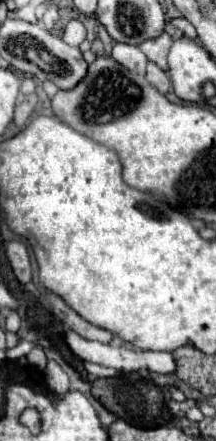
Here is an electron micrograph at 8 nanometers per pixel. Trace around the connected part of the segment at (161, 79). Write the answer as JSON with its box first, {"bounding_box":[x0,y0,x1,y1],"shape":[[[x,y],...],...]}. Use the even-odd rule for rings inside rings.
{"bounding_box":[147,63,171,93],"shape":[[[149,63],[147,65],[147,81],[161,93],[167,93],[169,87],[171,87],[171,79],[165,71],[161,71],[155,63]]]}

